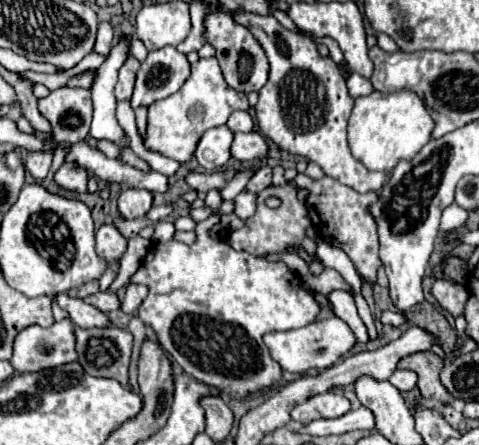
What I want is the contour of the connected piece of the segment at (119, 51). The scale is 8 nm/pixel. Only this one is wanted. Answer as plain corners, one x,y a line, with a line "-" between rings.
120,36
120,40
112,46
110,54
98,68
98,76
90,88
92,92
92,104
94,104
94,118
90,126
90,136
94,140
108,140
118,144
120,148
126,148
130,144
126,132
120,128
116,120
116,98
114,98
114,86
118,80
118,70
122,68
124,60
130,54
130,36

